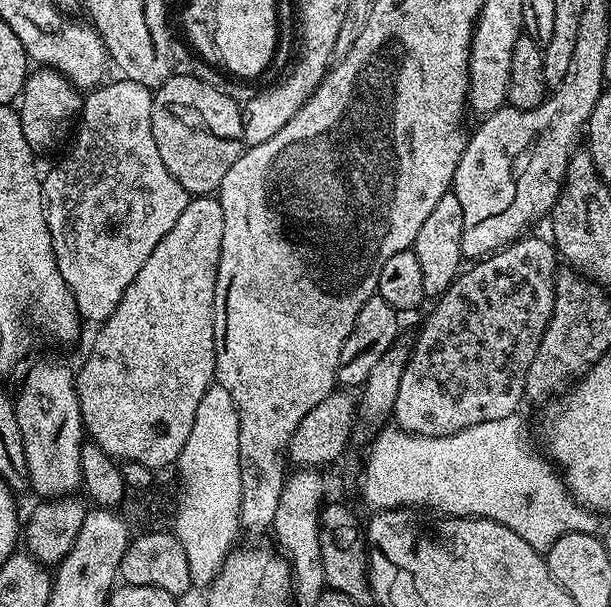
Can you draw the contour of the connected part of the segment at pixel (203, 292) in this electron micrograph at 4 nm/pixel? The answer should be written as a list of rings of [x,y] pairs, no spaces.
[[[192,196],[188,200],[185,211],[181,211],[177,223],[173,223],[169,235],[165,235],[165,239],[161,239],[161,243],[153,247],[153,255],[149,255],[149,259],[145,259],[145,264],[141,266],[141,271],[137,271],[137,279],[133,279],[133,283],[125,287],[125,295],[121,295],[121,303],[117,303],[113,315],[109,315],[106,321],[98,326],[99,334],[96,335],[95,342],[92,343],[91,350],[83,361],[83,366],[77,369],[75,389],[79,393],[79,410],[83,416],[83,428],[86,436],[110,457],[123,461],[136,461],[152,471],[159,471],[166,465],[174,466],[178,462],[181,451],[189,439],[189,431],[193,431],[193,419],[197,419],[197,403],[201,403],[201,395],[205,395],[207,388],[215,381],[215,280],[221,255],[224,223],[225,215],[221,211],[218,196]]]

